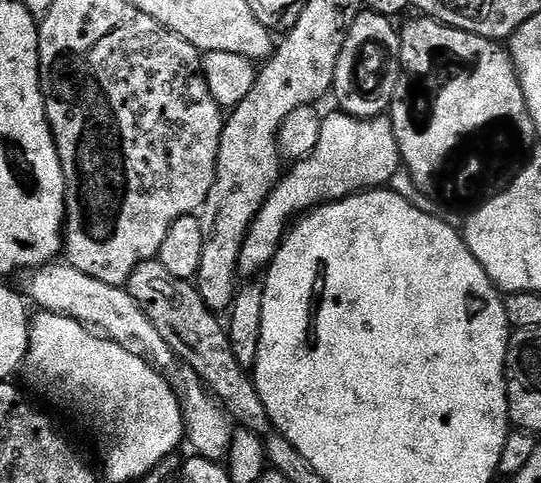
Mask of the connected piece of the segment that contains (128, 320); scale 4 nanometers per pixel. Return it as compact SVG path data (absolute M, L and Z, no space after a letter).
M55 261L33 270L28 278L30 280L26 283L24 295L33 306L35 303L35 308L72 317L112 342L150 360L159 369L167 369L166 367L176 363L174 350L168 345L168 341L164 341L164 337L160 337L160 333L156 333L156 325L148 321L148 317L136 305L125 286L104 285L104 281L96 281L96 277L80 273L80 269L65 261Z

